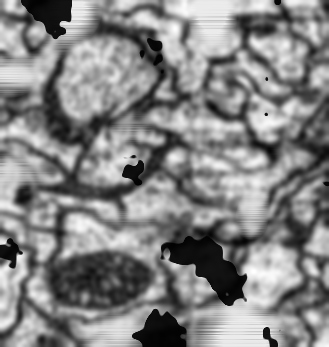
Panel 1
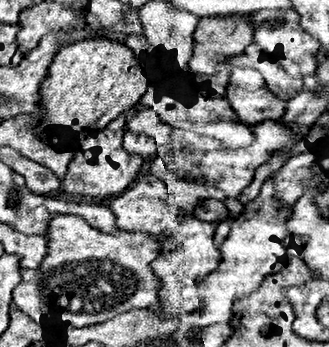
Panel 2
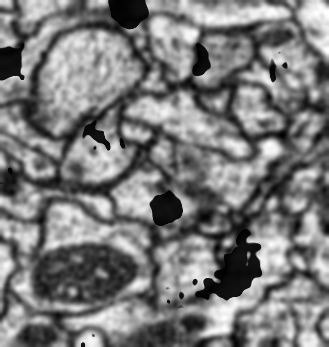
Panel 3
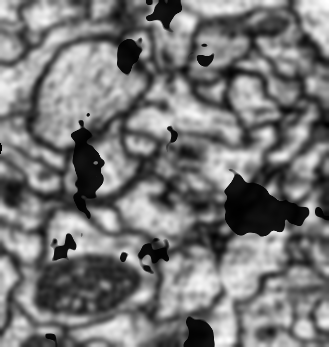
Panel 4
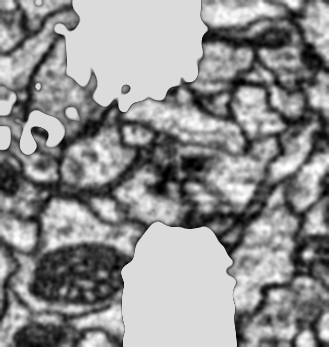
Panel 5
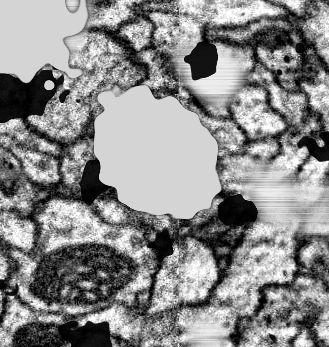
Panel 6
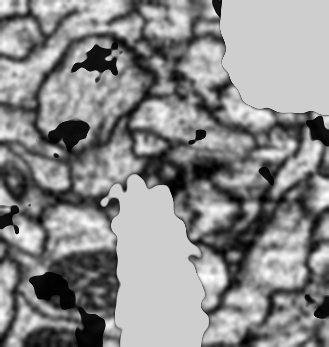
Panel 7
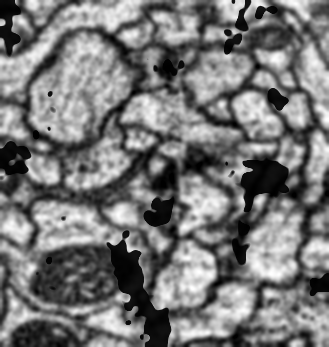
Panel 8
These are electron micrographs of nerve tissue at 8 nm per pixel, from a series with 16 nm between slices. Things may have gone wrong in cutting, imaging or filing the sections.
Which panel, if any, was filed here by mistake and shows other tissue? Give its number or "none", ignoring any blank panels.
none

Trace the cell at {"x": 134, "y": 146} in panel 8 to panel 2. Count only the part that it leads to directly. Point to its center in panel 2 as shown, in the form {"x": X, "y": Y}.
{"x": 148, "y": 149}

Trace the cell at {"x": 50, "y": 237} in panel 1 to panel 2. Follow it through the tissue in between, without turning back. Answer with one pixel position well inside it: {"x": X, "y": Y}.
{"x": 32, "y": 250}

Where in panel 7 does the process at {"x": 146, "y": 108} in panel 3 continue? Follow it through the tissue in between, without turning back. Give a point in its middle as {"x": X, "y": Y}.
{"x": 175, "y": 119}

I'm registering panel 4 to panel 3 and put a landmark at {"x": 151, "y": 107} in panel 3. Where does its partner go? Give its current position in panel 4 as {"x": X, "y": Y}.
{"x": 154, "y": 118}

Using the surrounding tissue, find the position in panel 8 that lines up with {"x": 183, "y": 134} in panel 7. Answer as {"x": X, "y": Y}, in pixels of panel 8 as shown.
{"x": 173, "y": 128}

